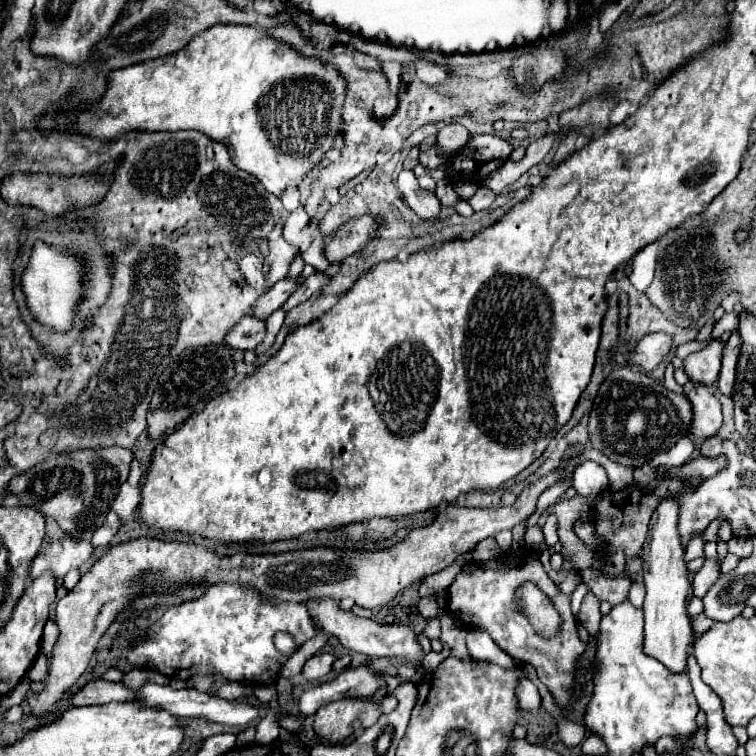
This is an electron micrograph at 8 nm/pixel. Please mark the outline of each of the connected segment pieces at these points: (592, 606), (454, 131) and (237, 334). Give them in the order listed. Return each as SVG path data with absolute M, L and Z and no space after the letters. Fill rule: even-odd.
M588 592L584 596L582 608L580 608L580 620L582 620L584 628L590 632L590 636L596 640L596 636L600 634L602 614L600 614L600 602L596 600L596 596L592 592Z
M456 122L446 124L436 136L442 148L462 148L462 144L466 144L470 138L470 132L462 124L456 124Z
M244 316L238 324L230 328L224 338L224 346L238 348L238 350L254 350L266 336L266 326L262 320L254 320Z

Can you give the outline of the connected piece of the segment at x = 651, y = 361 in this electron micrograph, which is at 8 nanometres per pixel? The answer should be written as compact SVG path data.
M646 334L638 340L636 348L628 356L628 366L636 366L640 372L652 372L660 366L666 354L674 350L674 340L668 334Z

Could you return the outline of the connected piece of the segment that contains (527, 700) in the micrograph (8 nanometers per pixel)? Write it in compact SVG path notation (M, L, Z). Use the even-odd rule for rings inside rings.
M522 680L520 686L518 686L518 702L524 710L528 712L538 712L542 708L540 704L540 694L538 694L538 688L530 682L530 680ZM532 688L532 690L530 690Z

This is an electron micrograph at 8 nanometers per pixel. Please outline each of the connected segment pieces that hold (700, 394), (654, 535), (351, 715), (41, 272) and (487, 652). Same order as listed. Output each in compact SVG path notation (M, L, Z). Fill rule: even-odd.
M698 384L686 396L696 412L696 420L690 422L690 434L696 438L716 436L722 426L722 410L714 392L710 392L708 386Z
M662 500L652 514L648 530L648 568L644 568L644 618L646 618L646 640L644 652L660 660L670 672L688 672L688 650L694 642L694 632L686 612L686 598L690 592L688 570L684 562L684 550L678 536L678 504L674 500Z
M338 700L324 704L314 716L314 732L320 740L340 744L348 736L368 728L378 720L378 704L362 700Z
M38 242L32 250L32 258L26 272L22 274L22 288L36 320L60 332L66 332L72 326L74 308L82 294L82 260Z
M470 630L466 636L466 646L470 650L470 656L476 660L486 660L492 664L500 664L504 668L514 666L514 660L484 630Z

